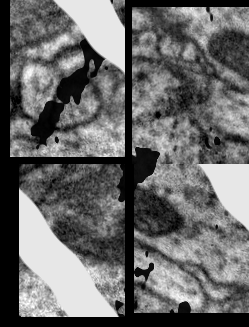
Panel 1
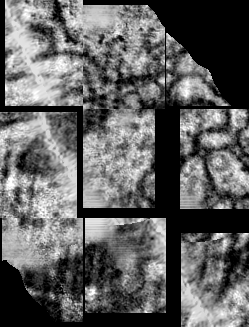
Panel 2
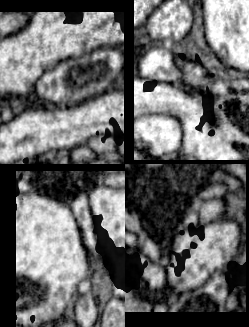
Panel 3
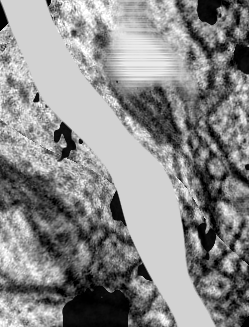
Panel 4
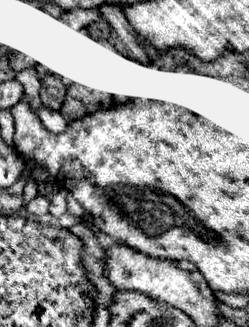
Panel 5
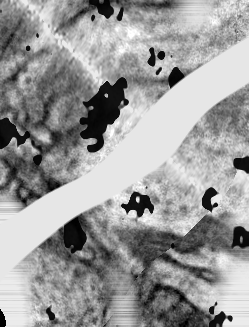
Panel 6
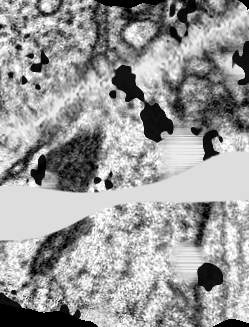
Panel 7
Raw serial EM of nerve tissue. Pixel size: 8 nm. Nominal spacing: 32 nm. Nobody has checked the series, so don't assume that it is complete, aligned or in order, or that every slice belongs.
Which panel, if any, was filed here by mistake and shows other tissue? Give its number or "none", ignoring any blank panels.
3

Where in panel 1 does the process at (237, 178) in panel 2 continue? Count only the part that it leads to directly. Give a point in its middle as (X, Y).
(39, 83)

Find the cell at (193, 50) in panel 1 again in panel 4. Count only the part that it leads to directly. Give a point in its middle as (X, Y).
(201, 158)

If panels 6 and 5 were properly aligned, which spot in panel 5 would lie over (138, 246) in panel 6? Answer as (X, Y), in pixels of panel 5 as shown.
(129, 206)

